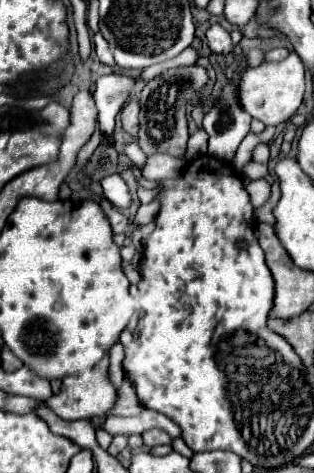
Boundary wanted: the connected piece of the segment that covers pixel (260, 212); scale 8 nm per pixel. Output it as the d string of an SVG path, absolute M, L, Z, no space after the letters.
M273 185L273 193L271 193L271 199L269 199L265 205L261 205L259 209L255 209L255 217L257 217L259 221L267 221L267 225L275 227L273 207L277 205L277 201L279 201L279 187L277 187L277 185Z

